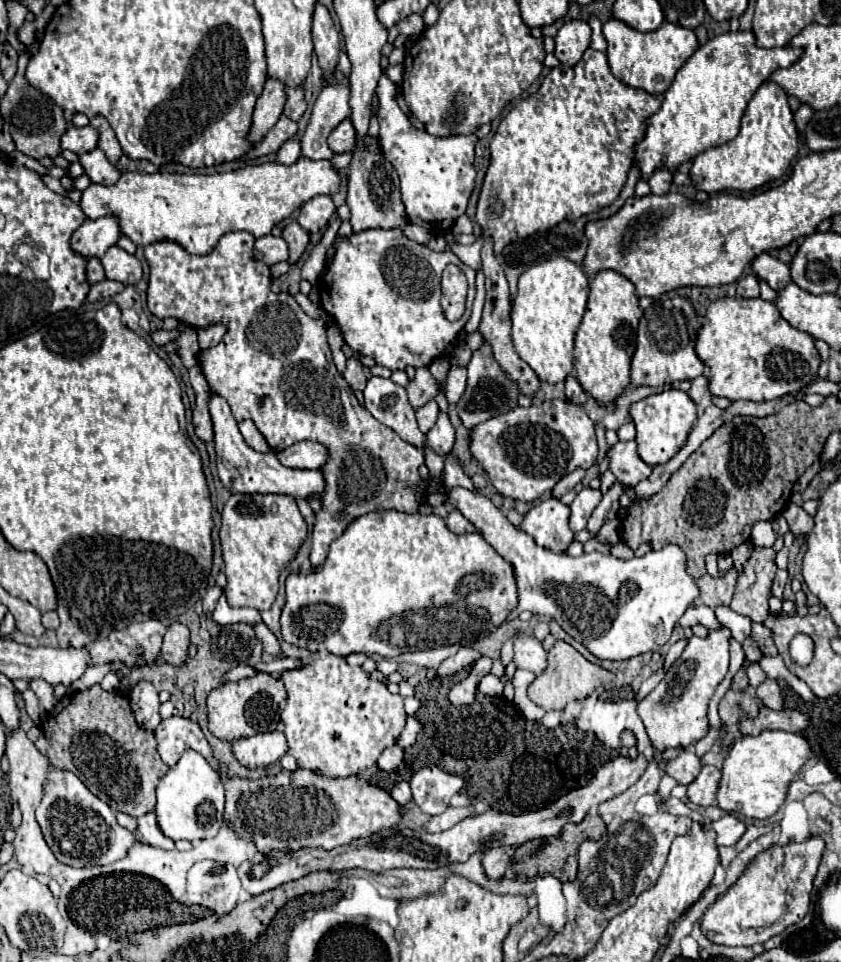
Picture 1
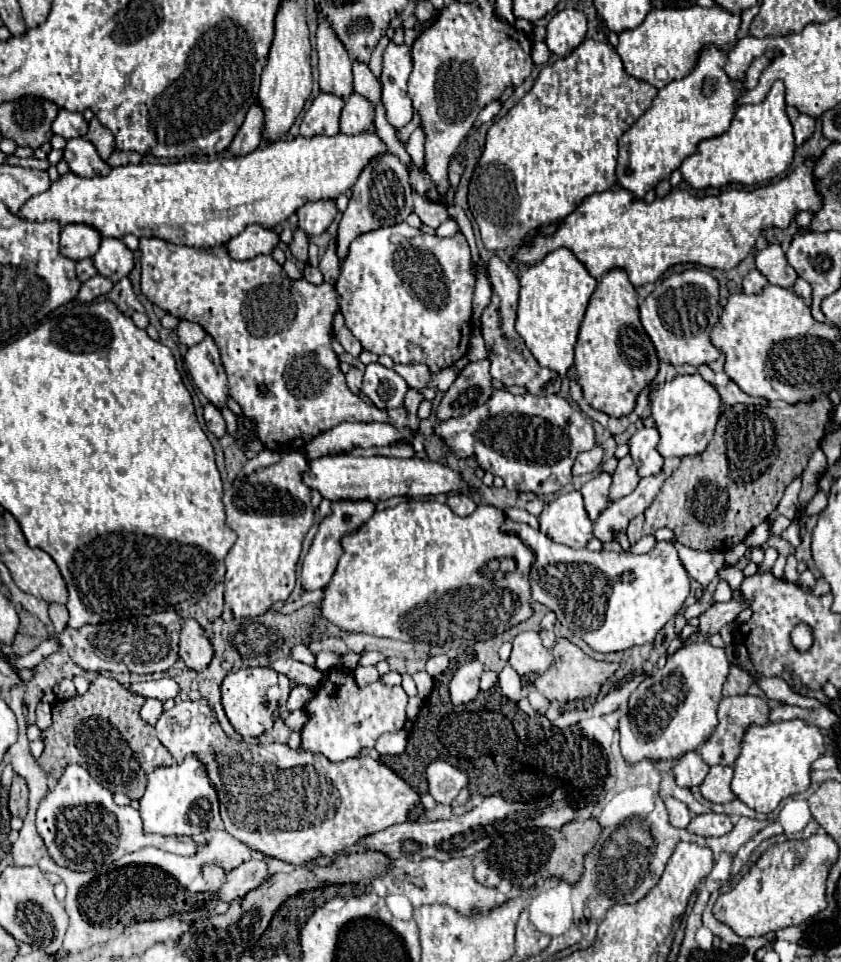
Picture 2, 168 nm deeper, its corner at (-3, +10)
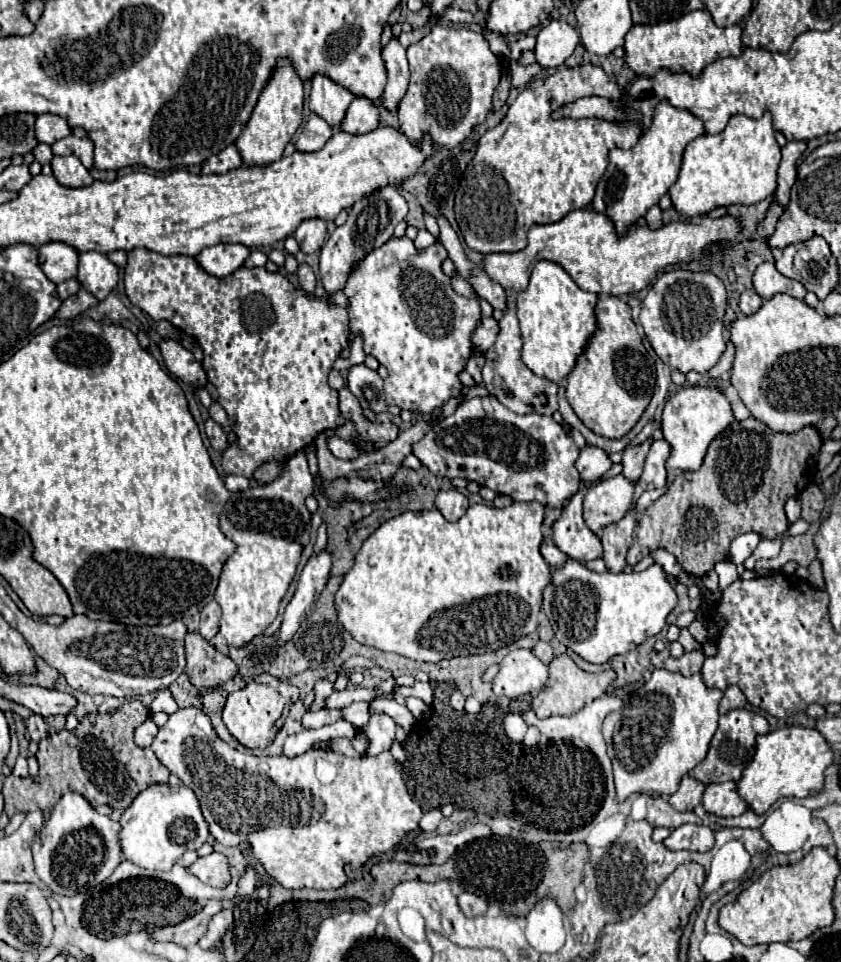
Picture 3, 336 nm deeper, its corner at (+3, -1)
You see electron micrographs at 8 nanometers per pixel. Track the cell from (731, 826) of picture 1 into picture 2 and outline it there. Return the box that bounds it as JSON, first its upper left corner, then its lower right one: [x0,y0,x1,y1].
[686,812,732,836]

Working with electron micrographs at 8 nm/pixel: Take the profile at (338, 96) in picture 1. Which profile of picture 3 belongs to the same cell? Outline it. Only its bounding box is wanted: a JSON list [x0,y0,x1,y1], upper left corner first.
[296,113,334,153]

